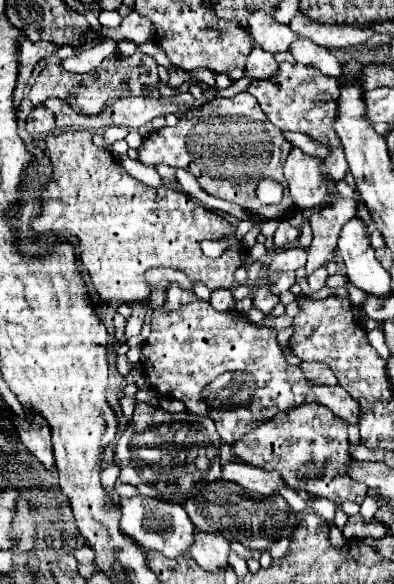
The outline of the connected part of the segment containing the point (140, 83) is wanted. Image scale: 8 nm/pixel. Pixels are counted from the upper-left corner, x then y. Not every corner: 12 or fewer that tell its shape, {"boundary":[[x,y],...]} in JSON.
{"boundary":[[116,52],[88,74],[50,64],[30,90],[86,116],[130,96],[160,98],[158,64]]}

